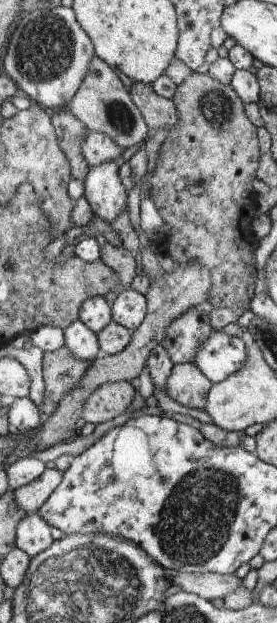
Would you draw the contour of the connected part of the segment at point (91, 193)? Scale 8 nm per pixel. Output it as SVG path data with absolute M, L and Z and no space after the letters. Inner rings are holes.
M115 160L91 166L88 170L85 186L85 198L95 216L109 225L126 208L126 190L118 176L118 164Z

